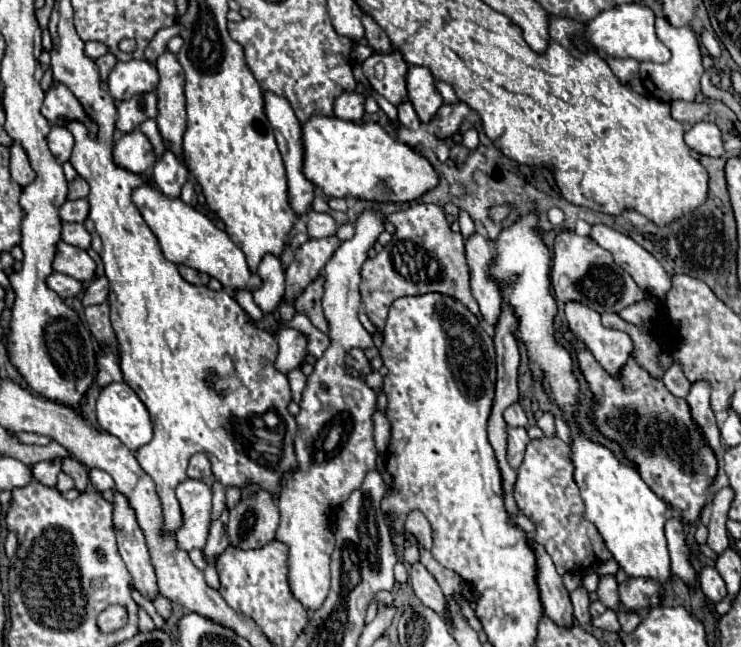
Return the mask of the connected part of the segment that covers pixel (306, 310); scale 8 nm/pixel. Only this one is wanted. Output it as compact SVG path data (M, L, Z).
M320 274L304 292L302 296L296 300L294 308L298 314L308 316L308 320L320 330L320 332L328 332L328 322L324 320L324 310L320 308L320 300L324 296L324 274Z

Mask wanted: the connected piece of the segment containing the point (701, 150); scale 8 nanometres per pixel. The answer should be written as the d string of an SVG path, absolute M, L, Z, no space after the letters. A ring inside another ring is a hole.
M698 122L698 124L690 126L684 134L684 140L698 154L706 154L706 156L722 156L724 154L720 130L714 122Z

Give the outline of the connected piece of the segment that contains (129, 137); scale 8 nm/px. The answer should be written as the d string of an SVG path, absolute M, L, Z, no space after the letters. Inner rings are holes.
M126 132L114 144L114 162L130 172L146 174L156 164L152 142L140 132Z

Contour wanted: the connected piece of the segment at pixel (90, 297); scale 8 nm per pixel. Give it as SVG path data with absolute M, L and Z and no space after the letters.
M100 276L100 278L96 278L86 288L86 294L84 294L82 304L84 306L96 306L96 304L102 304L106 300L108 300L108 278L106 276Z

